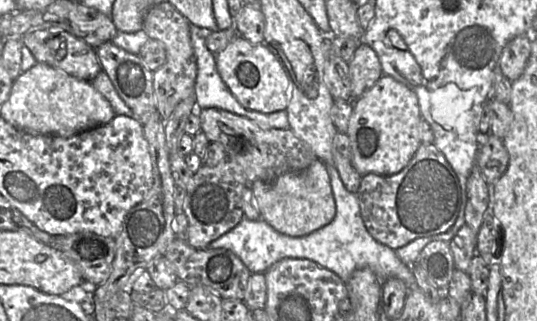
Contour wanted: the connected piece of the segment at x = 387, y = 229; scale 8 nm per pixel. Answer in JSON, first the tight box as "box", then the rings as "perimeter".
{"box":[356,143,461,250],"perimeter":[[[421,143],[407,166],[394,175],[382,176],[370,173],[362,176],[356,195],[362,219],[370,235],[393,250],[403,247],[417,238],[448,231],[455,223],[461,207],[459,180],[445,156],[433,143]]]}

